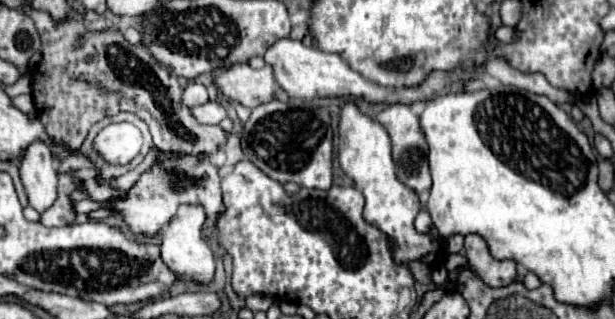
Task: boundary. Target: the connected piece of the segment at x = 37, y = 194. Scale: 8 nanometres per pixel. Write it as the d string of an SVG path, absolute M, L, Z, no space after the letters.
M39 140L33 142L19 166L23 186L29 196L29 204L41 214L57 200L57 172L51 152Z

